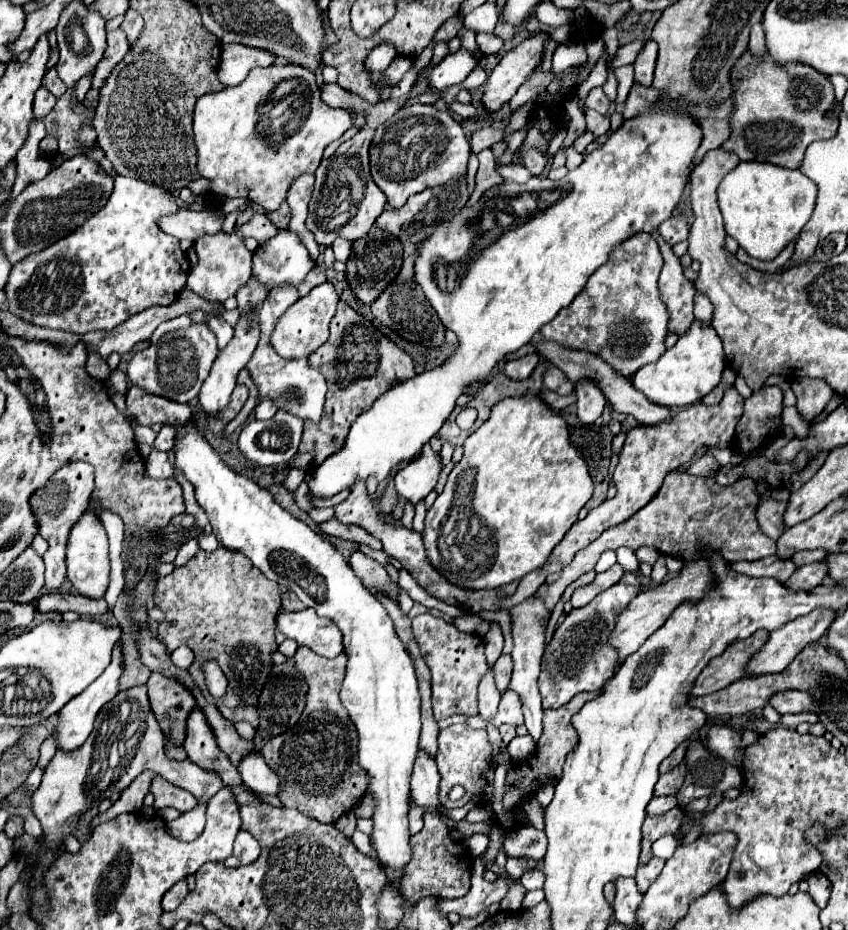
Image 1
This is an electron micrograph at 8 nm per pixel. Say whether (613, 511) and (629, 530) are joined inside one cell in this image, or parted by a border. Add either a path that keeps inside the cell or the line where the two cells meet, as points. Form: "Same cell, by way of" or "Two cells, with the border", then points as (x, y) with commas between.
Two cells, with the border (590, 545), (606, 529), (627, 521), (634, 513), (640, 511), (642, 507), (645, 507), (654, 498)

